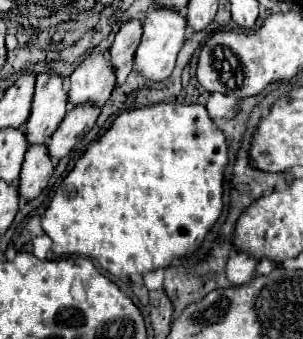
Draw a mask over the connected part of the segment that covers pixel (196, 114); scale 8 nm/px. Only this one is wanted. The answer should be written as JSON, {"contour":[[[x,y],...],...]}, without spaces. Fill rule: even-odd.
{"contour":[[[163,102],[163,104],[153,104],[153,106],[145,106],[145,108],[135,108],[129,112],[123,112],[115,118],[113,126],[97,140],[93,142],[85,154],[77,160],[75,168],[69,172],[69,176],[61,182],[61,186],[57,188],[47,212],[41,218],[41,226],[45,230],[45,234],[53,240],[53,252],[63,256],[63,254],[83,254],[89,258],[97,258],[97,264],[107,270],[113,276],[119,278],[131,278],[131,276],[143,276],[147,272],[159,270],[159,268],[169,268],[173,260],[183,260],[187,256],[191,256],[205,240],[205,236],[209,234],[209,230],[213,228],[213,224],[219,220],[221,212],[223,212],[223,174],[225,168],[229,164],[229,154],[227,154],[227,140],[223,136],[223,132],[215,126],[215,122],[211,120],[211,116],[207,114],[207,108],[201,104],[171,104],[171,102]]]}

